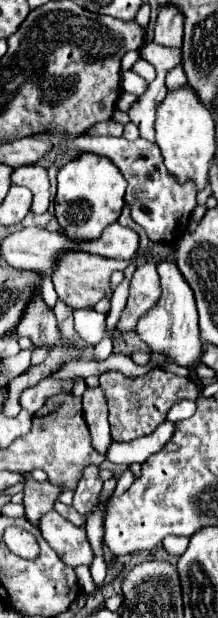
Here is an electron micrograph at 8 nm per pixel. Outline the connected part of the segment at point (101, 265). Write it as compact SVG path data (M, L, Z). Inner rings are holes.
M76 252L74 256L62 256L62 264L54 270L54 288L62 302L72 308L92 308L104 296L112 296L110 276L114 272L124 272L132 260L112 260L102 256L90 256L84 252Z

